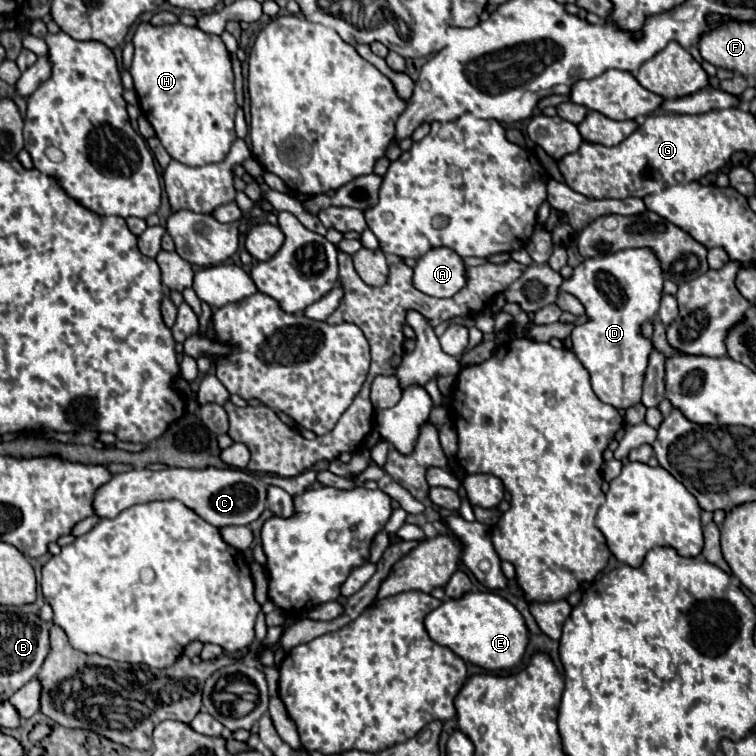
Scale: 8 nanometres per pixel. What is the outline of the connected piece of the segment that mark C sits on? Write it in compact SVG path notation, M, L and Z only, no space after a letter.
M166 468L166 470L130 470L114 474L106 484L94 492L92 508L100 518L116 518L122 510L152 500L178 500L196 512L208 524L222 526L246 526L254 522L266 508L266 486L250 472L234 468Z

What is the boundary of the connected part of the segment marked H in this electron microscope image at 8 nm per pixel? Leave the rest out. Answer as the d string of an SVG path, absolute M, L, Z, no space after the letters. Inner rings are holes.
M142 22L132 38L134 42L134 60L130 74L134 78L134 88L140 98L140 106L156 130L158 140L166 152L188 166L204 166L224 160L232 142L236 140L234 132L234 114L238 110L234 98L234 74L230 66L230 54L220 36L200 32L200 28L184 24L152 26Z

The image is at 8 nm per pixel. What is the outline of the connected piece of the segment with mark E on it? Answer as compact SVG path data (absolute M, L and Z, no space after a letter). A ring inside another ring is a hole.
M468 592L460 600L444 600L442 606L426 616L430 638L450 648L464 662L486 670L512 670L522 662L528 646L528 628L522 614L502 596L494 592Z

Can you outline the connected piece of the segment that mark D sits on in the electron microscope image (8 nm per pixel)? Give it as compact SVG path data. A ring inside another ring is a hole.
M628 248L584 260L574 268L572 278L560 284L562 292L574 294L584 304L590 318L590 322L574 326L570 334L572 350L588 370L596 396L618 410L640 402L648 356L652 352L652 342L640 336L640 324L656 316L662 280L660 260L650 248Z

